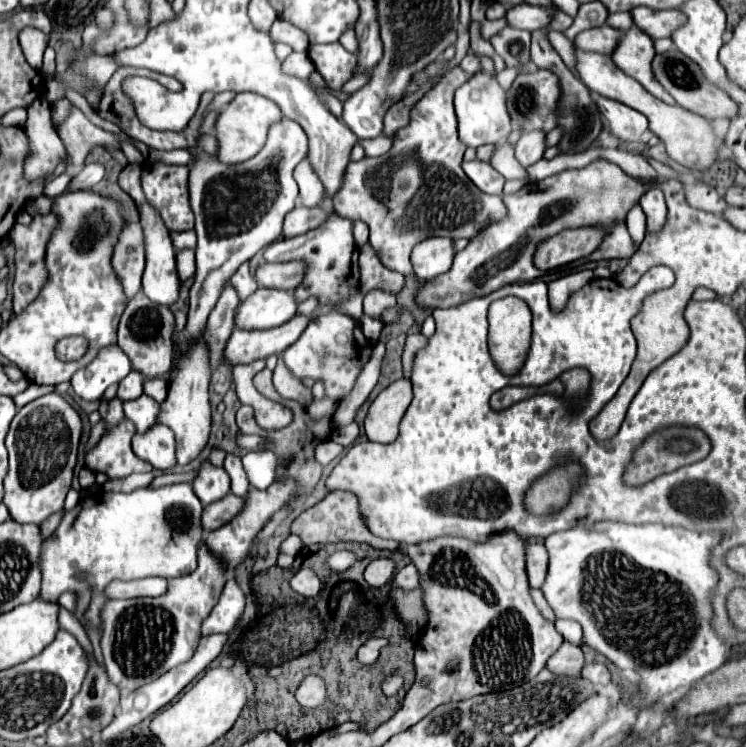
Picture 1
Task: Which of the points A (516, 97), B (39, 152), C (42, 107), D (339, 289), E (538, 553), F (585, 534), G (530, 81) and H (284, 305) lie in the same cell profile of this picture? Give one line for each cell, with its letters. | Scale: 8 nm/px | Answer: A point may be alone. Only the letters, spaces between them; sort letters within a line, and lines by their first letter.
A G
B C
D
E
F
H

